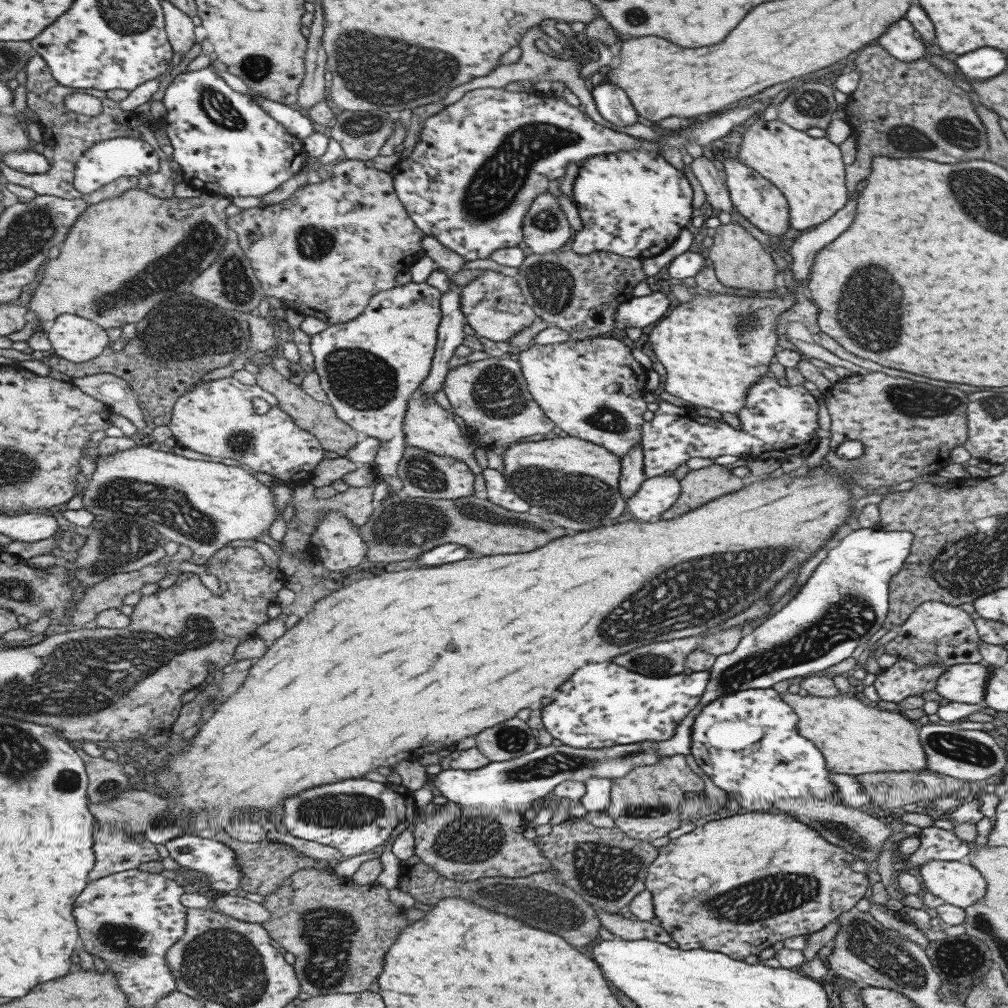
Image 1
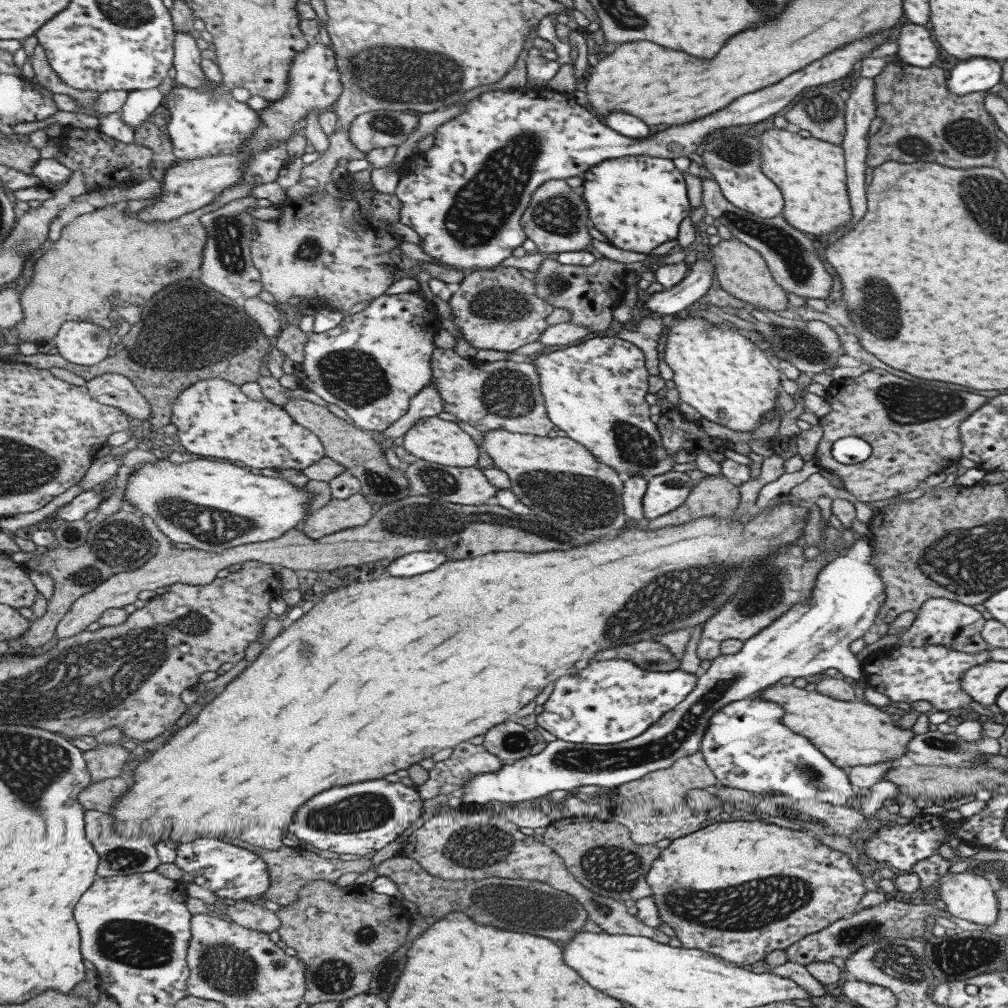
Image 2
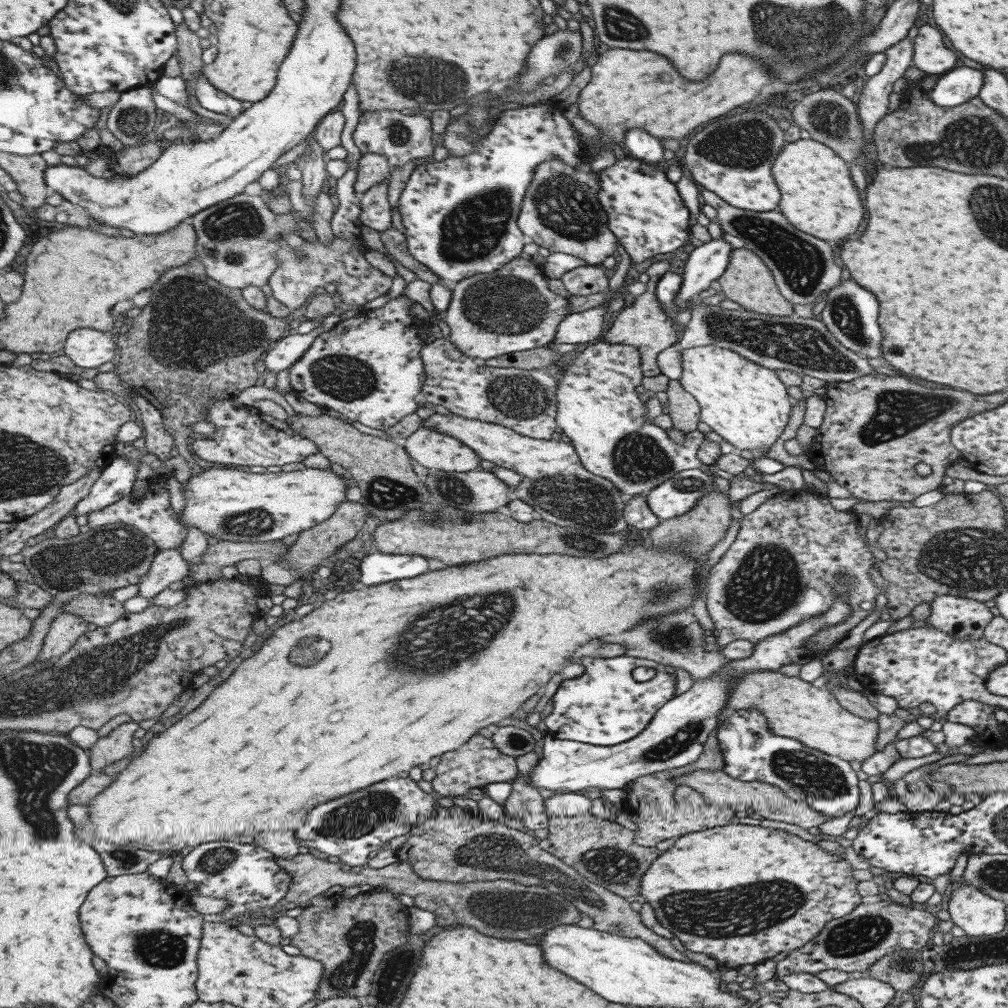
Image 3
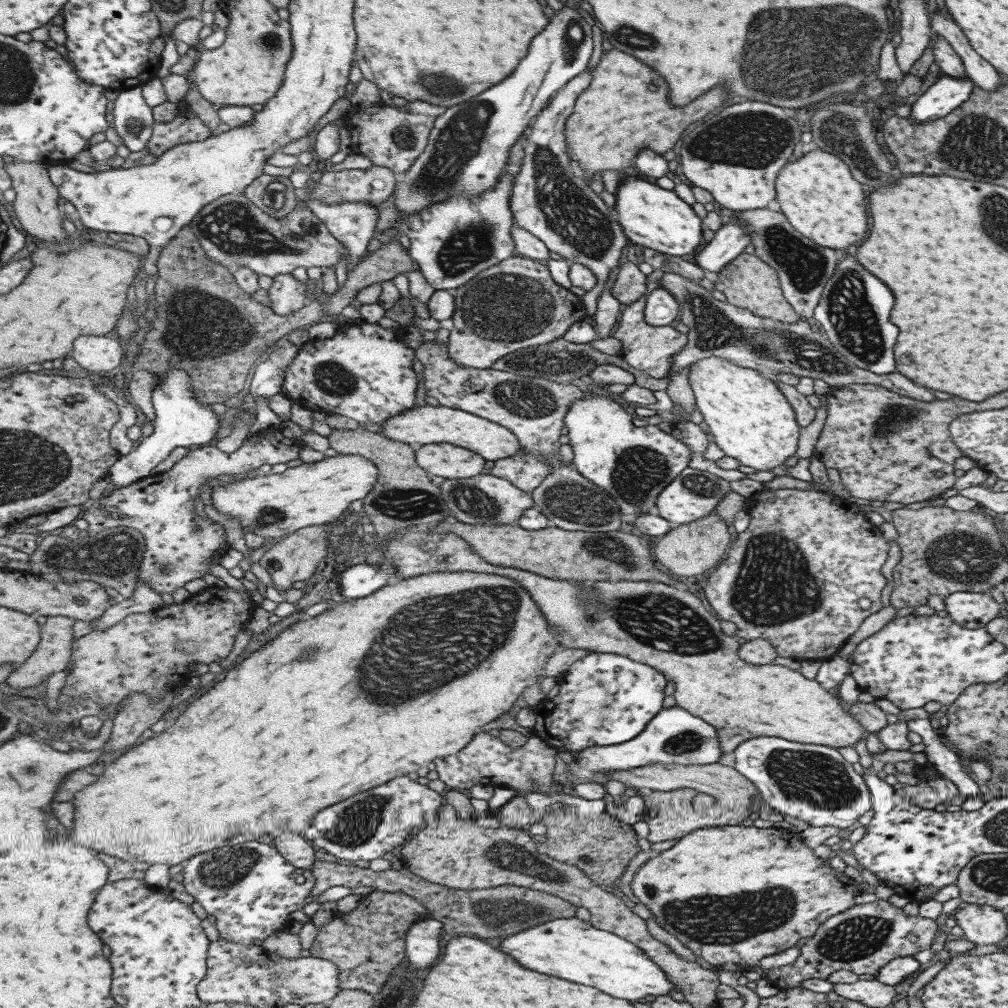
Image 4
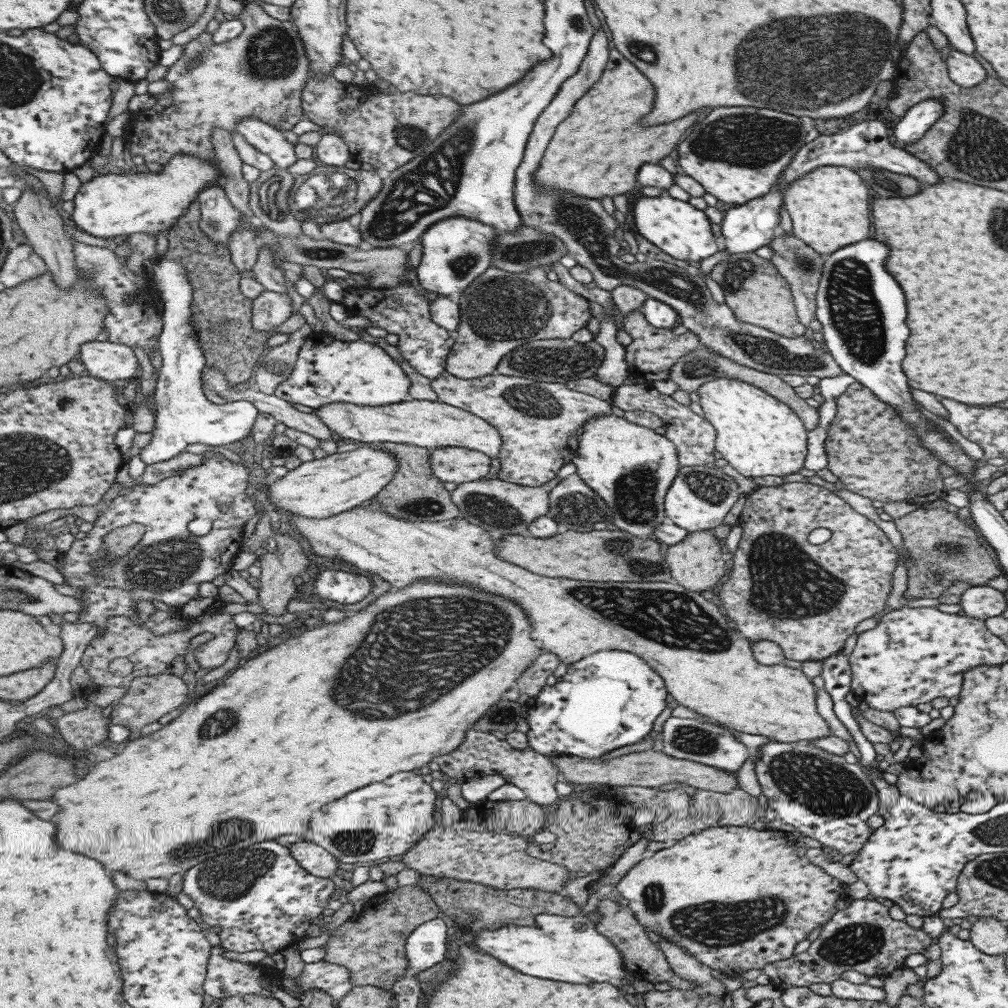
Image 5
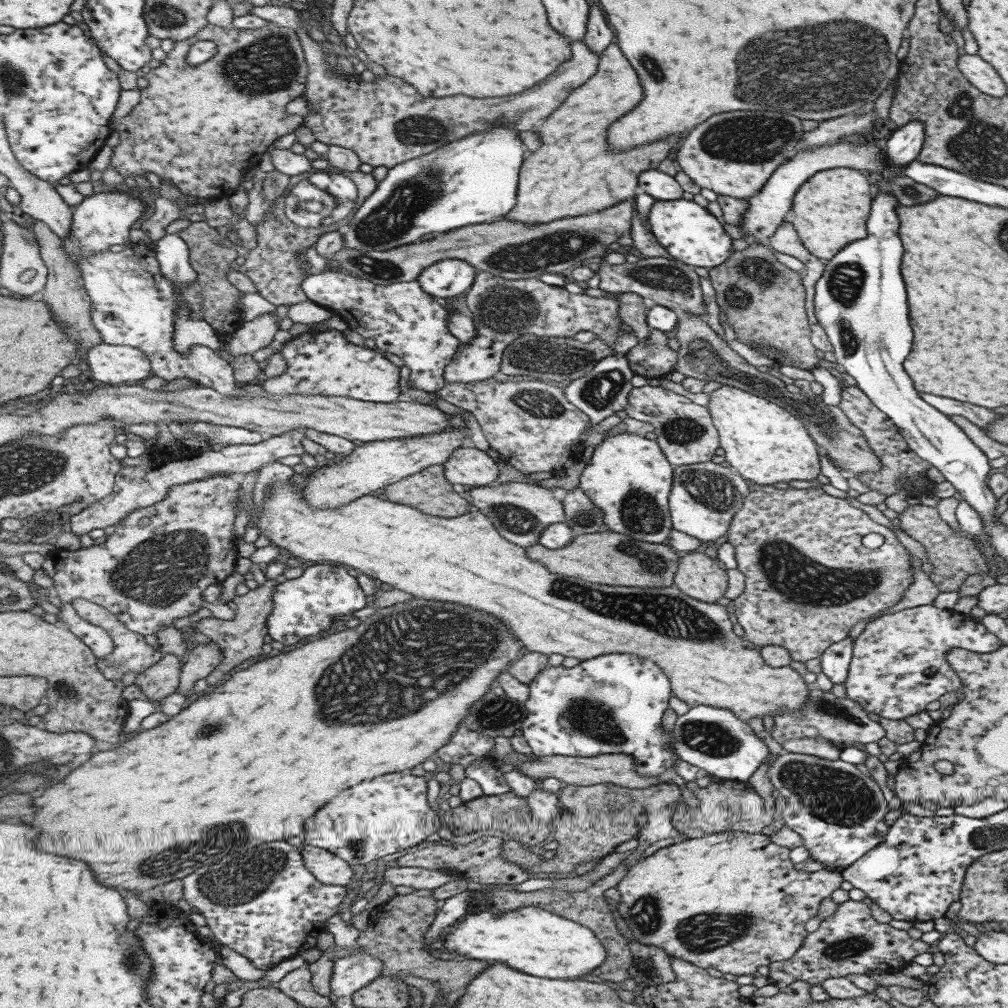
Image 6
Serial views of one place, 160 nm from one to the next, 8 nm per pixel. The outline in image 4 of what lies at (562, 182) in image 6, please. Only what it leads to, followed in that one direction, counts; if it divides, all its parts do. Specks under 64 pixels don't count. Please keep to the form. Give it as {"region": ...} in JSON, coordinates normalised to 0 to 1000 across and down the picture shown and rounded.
{"region":[[[600,48],[594,62],[586,70],[586,79],[582,87],[578,88],[569,99],[568,111],[562,117],[560,123],[560,140],[563,141],[564,157],[570,159],[580,177],[586,173],[592,173],[596,169],[610,169],[610,167],[622,167],[627,164],[626,159],[631,151],[637,147],[646,148],[655,154],[662,149],[671,149],[674,139],[681,127],[706,110],[716,107],[715,103],[723,99],[723,91],[711,83],[705,91],[699,91],[697,95],[689,97],[688,101],[680,105],[666,105],[662,99],[662,85],[658,77],[642,67],[640,63],[634,63],[632,58],[622,56],[618,52],[612,52],[606,48]]]}

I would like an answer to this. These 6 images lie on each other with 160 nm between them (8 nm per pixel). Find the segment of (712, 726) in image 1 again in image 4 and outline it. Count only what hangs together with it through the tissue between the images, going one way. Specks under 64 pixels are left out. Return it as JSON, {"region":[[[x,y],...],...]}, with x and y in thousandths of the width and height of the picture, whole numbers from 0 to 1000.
{"region":[[[753,730],[737,734],[727,745],[727,763],[743,774],[751,784],[758,800],[771,804],[781,813],[802,815],[805,820],[825,819],[833,824],[861,804],[864,804],[862,784],[855,770],[848,767],[844,756],[836,753],[830,743],[813,738],[793,738],[765,730]]]}

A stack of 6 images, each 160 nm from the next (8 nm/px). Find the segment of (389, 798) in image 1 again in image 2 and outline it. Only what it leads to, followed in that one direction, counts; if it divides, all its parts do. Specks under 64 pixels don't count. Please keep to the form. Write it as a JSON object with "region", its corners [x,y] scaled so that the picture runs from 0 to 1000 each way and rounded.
{"region":[[[374,773],[342,778],[328,782],[298,800],[288,823],[309,842],[326,843],[342,851],[361,851],[390,834],[414,812],[423,810],[422,798],[412,782],[404,782],[396,776]]]}

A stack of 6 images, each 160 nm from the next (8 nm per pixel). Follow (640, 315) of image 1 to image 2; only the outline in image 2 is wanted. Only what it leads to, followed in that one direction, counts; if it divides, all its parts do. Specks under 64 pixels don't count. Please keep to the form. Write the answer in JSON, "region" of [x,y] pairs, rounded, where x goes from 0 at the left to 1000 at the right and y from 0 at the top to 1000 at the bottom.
{"region":[[[704,258],[684,261],[678,278],[662,288],[642,294],[642,298],[638,300],[638,307],[642,311],[657,313],[673,311],[691,299],[695,300],[706,282],[706,275],[709,272],[707,268],[709,265]]]}

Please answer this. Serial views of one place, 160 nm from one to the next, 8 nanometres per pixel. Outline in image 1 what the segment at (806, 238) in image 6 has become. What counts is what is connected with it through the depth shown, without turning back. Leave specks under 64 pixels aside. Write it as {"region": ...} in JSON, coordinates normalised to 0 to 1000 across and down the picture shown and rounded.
{"region":[[[756,116],[749,117],[746,123],[743,121],[736,133],[730,157],[775,189],[780,196],[785,226],[804,228],[838,204],[840,192],[834,151],[819,136],[807,137],[773,118],[758,119]]]}

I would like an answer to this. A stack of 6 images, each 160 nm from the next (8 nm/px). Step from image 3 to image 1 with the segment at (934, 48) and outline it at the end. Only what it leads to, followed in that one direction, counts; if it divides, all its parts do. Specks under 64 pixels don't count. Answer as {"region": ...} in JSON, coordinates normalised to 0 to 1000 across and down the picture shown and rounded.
{"region":[[[896,17],[882,24],[869,41],[880,54],[896,62],[904,62],[920,54],[918,42],[912,39],[912,34]]]}

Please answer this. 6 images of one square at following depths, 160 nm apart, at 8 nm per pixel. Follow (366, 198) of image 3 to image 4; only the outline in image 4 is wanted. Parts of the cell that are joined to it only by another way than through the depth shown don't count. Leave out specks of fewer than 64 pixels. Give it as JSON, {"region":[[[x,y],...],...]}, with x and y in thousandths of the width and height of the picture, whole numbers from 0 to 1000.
{"region":[[[309,197],[306,203],[313,214],[322,220],[336,241],[344,246],[343,268],[350,268],[365,240],[372,234],[375,202],[354,199],[325,203]]]}

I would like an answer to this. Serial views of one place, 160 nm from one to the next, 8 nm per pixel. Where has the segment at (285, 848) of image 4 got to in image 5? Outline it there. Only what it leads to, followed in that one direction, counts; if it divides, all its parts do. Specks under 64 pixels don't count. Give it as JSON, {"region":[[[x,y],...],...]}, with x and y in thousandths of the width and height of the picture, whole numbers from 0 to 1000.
{"region":[[[302,830],[288,839],[292,851],[307,866],[313,869],[328,871],[336,862],[336,852],[323,841],[305,834]]]}

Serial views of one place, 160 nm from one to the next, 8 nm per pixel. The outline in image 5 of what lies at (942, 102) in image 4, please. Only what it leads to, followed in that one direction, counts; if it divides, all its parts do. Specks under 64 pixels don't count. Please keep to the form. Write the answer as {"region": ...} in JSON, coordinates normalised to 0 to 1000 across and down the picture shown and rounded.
{"region":[[[927,97],[915,99],[901,107],[886,127],[888,144],[898,147],[907,142],[935,114],[936,108],[937,103]]]}

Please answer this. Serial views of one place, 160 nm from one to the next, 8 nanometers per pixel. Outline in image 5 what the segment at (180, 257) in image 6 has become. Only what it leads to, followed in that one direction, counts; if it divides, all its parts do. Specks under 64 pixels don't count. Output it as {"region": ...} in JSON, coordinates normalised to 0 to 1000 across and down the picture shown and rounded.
{"region":[[[164,250],[160,255],[155,252],[150,256],[152,259],[153,276],[158,284],[159,295],[162,298],[161,312],[163,326],[159,331],[159,348],[161,349],[162,361],[159,363],[159,373],[157,383],[153,390],[153,401],[155,406],[155,424],[151,429],[151,435],[147,441],[138,447],[139,454],[146,461],[156,460],[157,458],[170,456],[173,452],[184,449],[184,444],[188,440],[205,440],[205,442],[223,442],[223,440],[231,440],[235,437],[241,437],[249,431],[255,411],[258,407],[252,399],[246,396],[224,399],[220,402],[212,401],[205,397],[203,389],[201,389],[201,368],[204,365],[205,356],[202,354],[200,343],[198,342],[196,333],[194,333],[194,325],[192,325],[191,309],[191,286],[186,277],[184,266],[180,264],[178,259],[172,259],[166,255],[168,250]]]}

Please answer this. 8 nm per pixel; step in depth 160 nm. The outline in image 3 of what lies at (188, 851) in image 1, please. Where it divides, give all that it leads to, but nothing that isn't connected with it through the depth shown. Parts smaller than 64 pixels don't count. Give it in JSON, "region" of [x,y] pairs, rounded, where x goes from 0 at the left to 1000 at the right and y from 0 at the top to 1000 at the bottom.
{"region":[[[236,833],[198,837],[183,847],[181,860],[188,873],[193,877],[195,885],[223,892],[229,897],[232,904],[245,902],[249,909],[253,908],[253,905],[259,905],[259,901],[275,901],[275,897],[284,891],[290,876],[290,869],[281,863],[279,858],[275,857],[274,849],[267,843],[252,836],[237,836]]]}

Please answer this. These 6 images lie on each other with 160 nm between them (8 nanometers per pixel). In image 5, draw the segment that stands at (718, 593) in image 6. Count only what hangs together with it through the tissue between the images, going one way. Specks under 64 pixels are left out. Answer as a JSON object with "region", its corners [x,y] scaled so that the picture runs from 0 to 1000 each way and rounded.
{"region":[[[706,525],[682,529],[678,536],[663,542],[660,546],[659,558],[664,563],[668,577],[685,586],[708,585],[710,579],[719,571],[719,550],[716,540],[707,531]]]}

